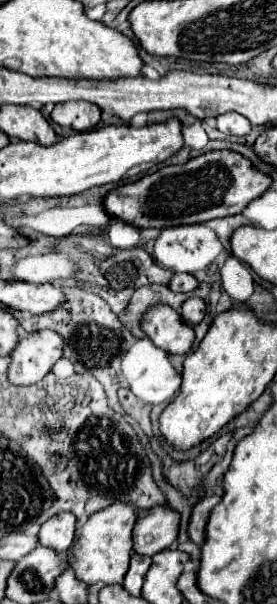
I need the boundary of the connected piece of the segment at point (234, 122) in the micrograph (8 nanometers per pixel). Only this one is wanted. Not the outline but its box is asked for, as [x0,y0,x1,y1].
[216,111,252,135]

